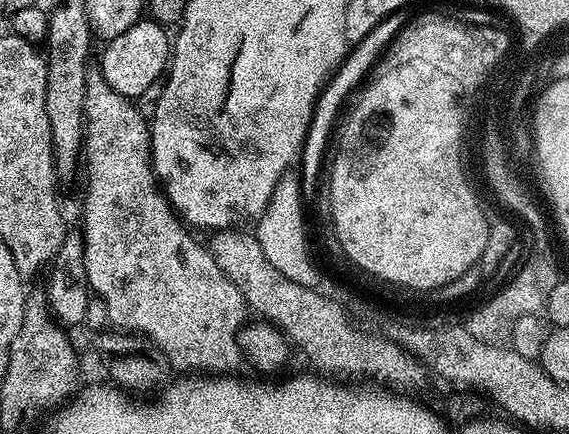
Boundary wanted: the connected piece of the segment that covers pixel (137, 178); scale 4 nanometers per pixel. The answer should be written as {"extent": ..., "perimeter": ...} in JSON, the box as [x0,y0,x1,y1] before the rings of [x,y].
{"extent":[83,68,247,375],"perimeter":[[[90,68],[87,75],[87,87],[85,88],[85,164],[89,167],[89,179],[85,185],[85,229],[83,236],[85,238],[85,270],[89,280],[90,290],[99,300],[105,304],[105,313],[109,316],[109,321],[121,331],[132,331],[137,335],[144,335],[160,352],[164,353],[170,366],[177,371],[188,371],[193,375],[201,375],[208,371],[213,375],[225,375],[237,364],[242,364],[243,354],[239,347],[237,336],[241,334],[242,325],[246,324],[247,306],[239,287],[227,279],[227,275],[215,263],[212,253],[204,244],[201,245],[192,237],[194,234],[183,224],[180,217],[173,211],[168,197],[165,196],[162,186],[159,184],[157,174],[153,171],[153,152],[151,151],[151,139],[149,138],[150,122],[145,119],[136,104],[130,98],[119,95],[103,79],[100,68]]]}

